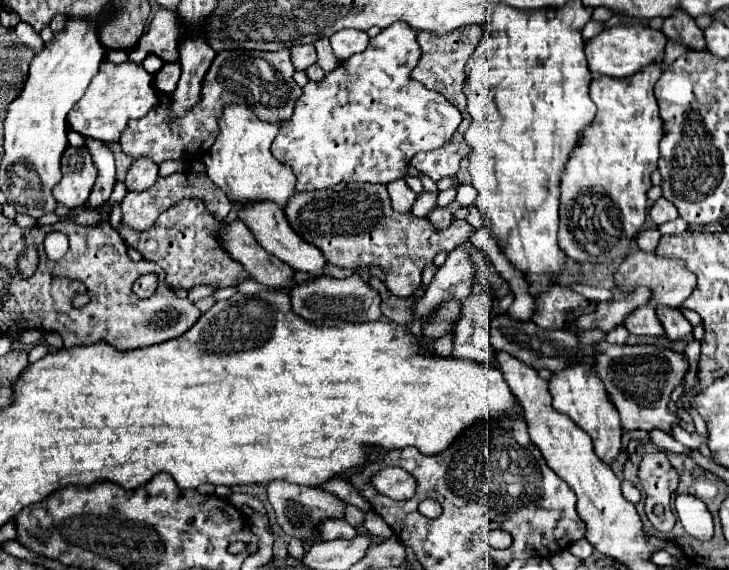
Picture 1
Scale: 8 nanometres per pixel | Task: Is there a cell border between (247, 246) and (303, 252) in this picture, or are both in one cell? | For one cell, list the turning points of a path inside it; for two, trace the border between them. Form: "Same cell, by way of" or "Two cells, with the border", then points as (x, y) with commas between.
Two cells, with the border (234, 216), (242, 220), (252, 231), (254, 238), (256, 238), (264, 250), (286, 262), (295, 271)

